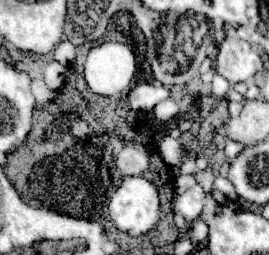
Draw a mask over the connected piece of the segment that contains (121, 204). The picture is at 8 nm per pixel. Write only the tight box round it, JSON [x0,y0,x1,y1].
[110,176,160,236]

